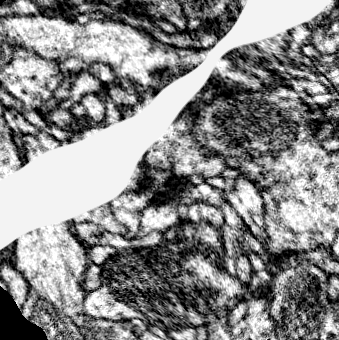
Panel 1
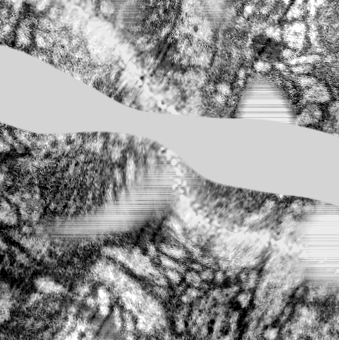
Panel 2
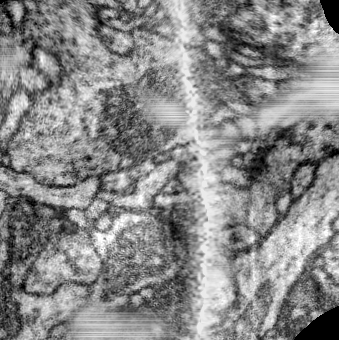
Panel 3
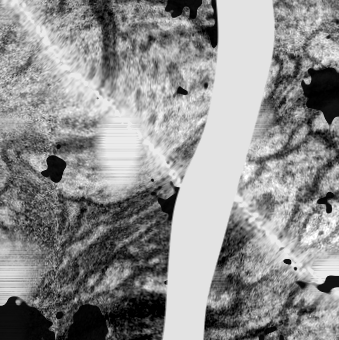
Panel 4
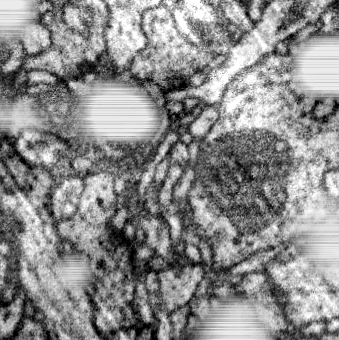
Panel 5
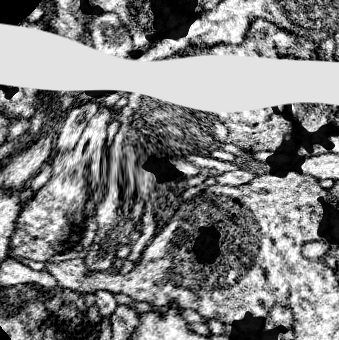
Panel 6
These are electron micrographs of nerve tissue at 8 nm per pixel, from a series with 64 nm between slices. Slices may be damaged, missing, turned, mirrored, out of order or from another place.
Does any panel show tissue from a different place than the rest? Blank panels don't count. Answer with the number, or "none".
4

